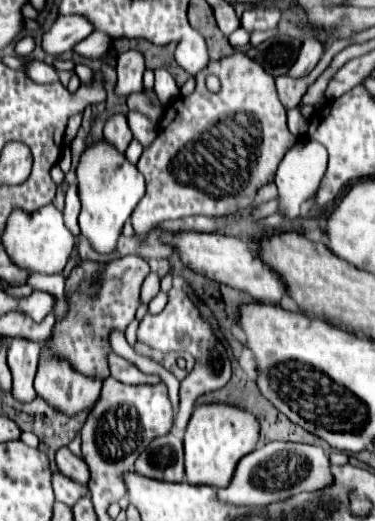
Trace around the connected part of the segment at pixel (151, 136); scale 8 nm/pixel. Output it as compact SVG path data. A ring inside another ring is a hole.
M127 112L127 120L129 120L129 126L131 126L133 138L137 138L143 146L149 146L155 140L157 128L155 128L155 124L145 114Z

